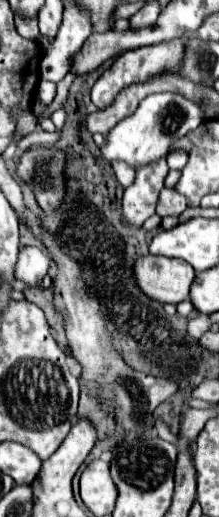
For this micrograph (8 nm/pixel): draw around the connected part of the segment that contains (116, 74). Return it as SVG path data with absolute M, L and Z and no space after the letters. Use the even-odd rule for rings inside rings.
M170 40L170 42L162 42L162 44L154 44L154 46L144 46L144 48L136 48L136 50L128 50L124 54L120 54L114 64L102 72L102 76L96 80L96 84L92 86L90 98L94 102L96 108L106 108L108 104L112 104L112 100L116 98L116 94L132 84L132 82L144 82L146 78L162 72L162 70L172 70L178 72L180 68L180 60L184 54L184 40Z

